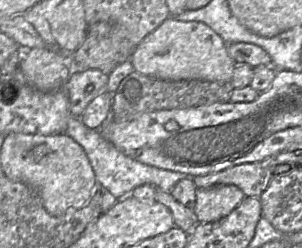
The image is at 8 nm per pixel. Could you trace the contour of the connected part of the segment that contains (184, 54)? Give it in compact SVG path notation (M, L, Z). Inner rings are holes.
M172 16L136 46L130 60L136 72L168 81L229 82L235 66L227 44L210 27L201 22L182 22Z

